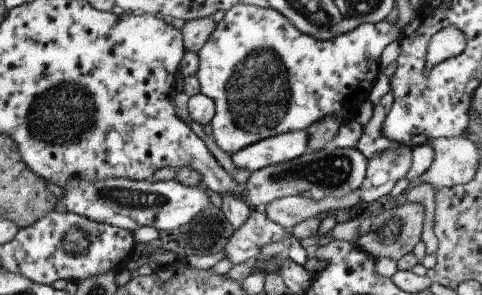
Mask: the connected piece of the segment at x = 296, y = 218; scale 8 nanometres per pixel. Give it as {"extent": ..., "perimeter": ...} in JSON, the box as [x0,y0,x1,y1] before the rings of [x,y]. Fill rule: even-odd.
{"extent":[263,190,361,229],"perimeter":[[[356,190],[345,198],[327,197],[320,201],[306,196],[288,196],[278,198],[263,207],[263,210],[276,223],[286,229],[302,223],[310,218],[317,218],[324,213],[332,213],[336,209],[344,209],[356,205],[361,199],[361,191]]]}

